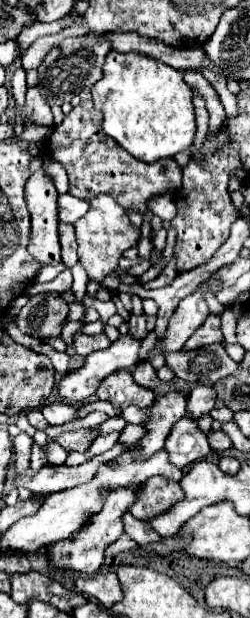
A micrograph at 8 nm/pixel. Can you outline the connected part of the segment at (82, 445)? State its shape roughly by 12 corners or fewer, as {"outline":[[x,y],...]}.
{"outline":[[86,431],[56,437],[66,451],[88,451]]}

